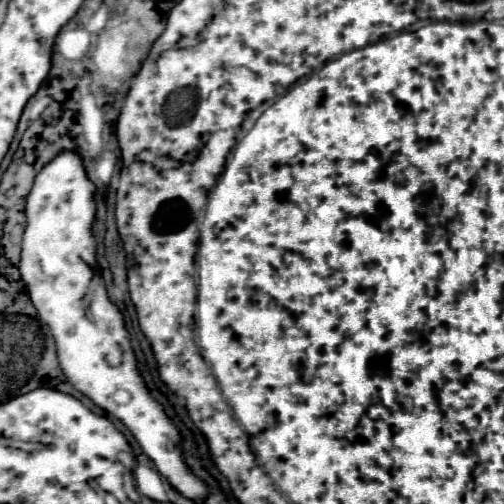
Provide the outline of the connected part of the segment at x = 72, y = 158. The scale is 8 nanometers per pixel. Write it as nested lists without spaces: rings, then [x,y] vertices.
[[[59,153],[59,157],[39,171],[27,197],[27,229],[19,263],[21,277],[29,287],[39,317],[49,325],[57,341],[57,357],[67,381],[97,407],[123,421],[143,453],[153,459],[159,473],[167,477],[179,493],[201,503],[207,495],[207,487],[185,465],[177,427],[149,395],[137,371],[123,315],[109,301],[105,283],[93,281],[97,275],[93,193],[95,185],[87,179],[83,161],[77,153]]]

